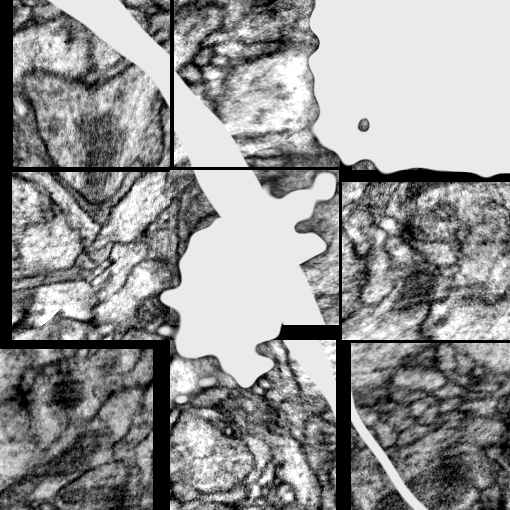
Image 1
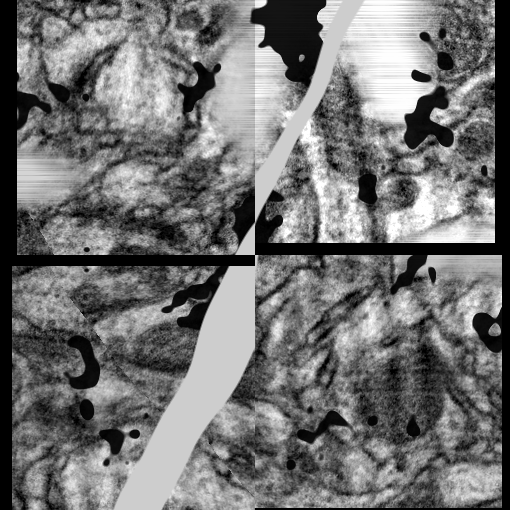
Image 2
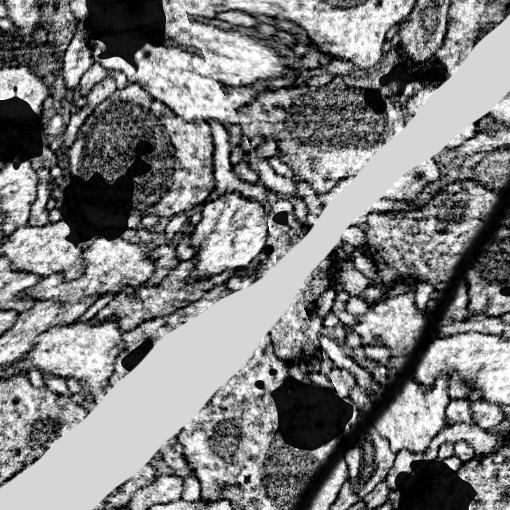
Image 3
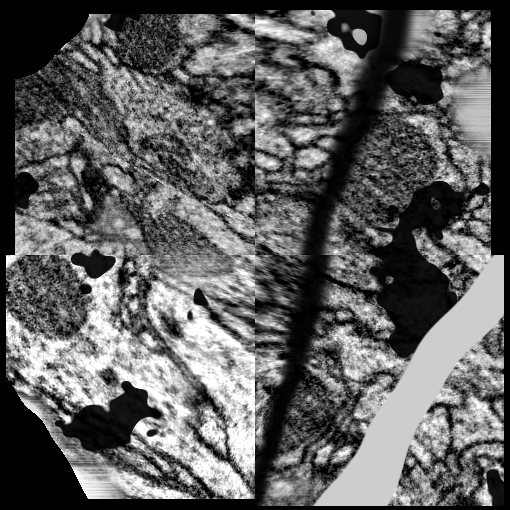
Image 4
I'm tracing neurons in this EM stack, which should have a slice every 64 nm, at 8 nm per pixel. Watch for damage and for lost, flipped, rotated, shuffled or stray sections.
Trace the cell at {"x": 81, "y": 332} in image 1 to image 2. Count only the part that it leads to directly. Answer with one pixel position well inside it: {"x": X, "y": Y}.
{"x": 486, "y": 204}

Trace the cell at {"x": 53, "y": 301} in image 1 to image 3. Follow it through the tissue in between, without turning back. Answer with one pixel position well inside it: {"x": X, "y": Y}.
{"x": 6, "y": 285}

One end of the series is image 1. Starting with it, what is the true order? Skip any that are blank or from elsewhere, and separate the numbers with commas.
1, 2, 4, 3

